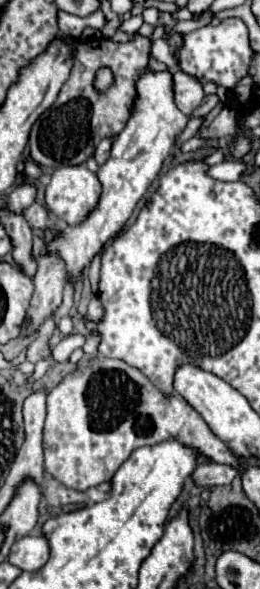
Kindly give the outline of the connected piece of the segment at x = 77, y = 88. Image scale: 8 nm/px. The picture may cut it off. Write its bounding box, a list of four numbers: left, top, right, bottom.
[30,33,150,169]

